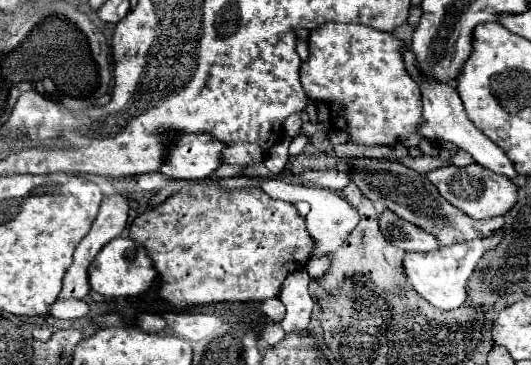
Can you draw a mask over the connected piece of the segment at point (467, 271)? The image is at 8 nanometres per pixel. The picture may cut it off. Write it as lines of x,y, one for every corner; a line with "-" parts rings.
502,228
494,230
494,234
488,238
478,238
478,240
474,238
470,242
446,246
436,252
428,252
428,254
406,254
406,258
404,258
406,278
410,280
414,290
422,298
426,298
432,306
436,306
440,310
456,310
466,300
468,278
476,270
478,260
482,258
484,252
492,250
492,246
498,246
500,240
502,240

